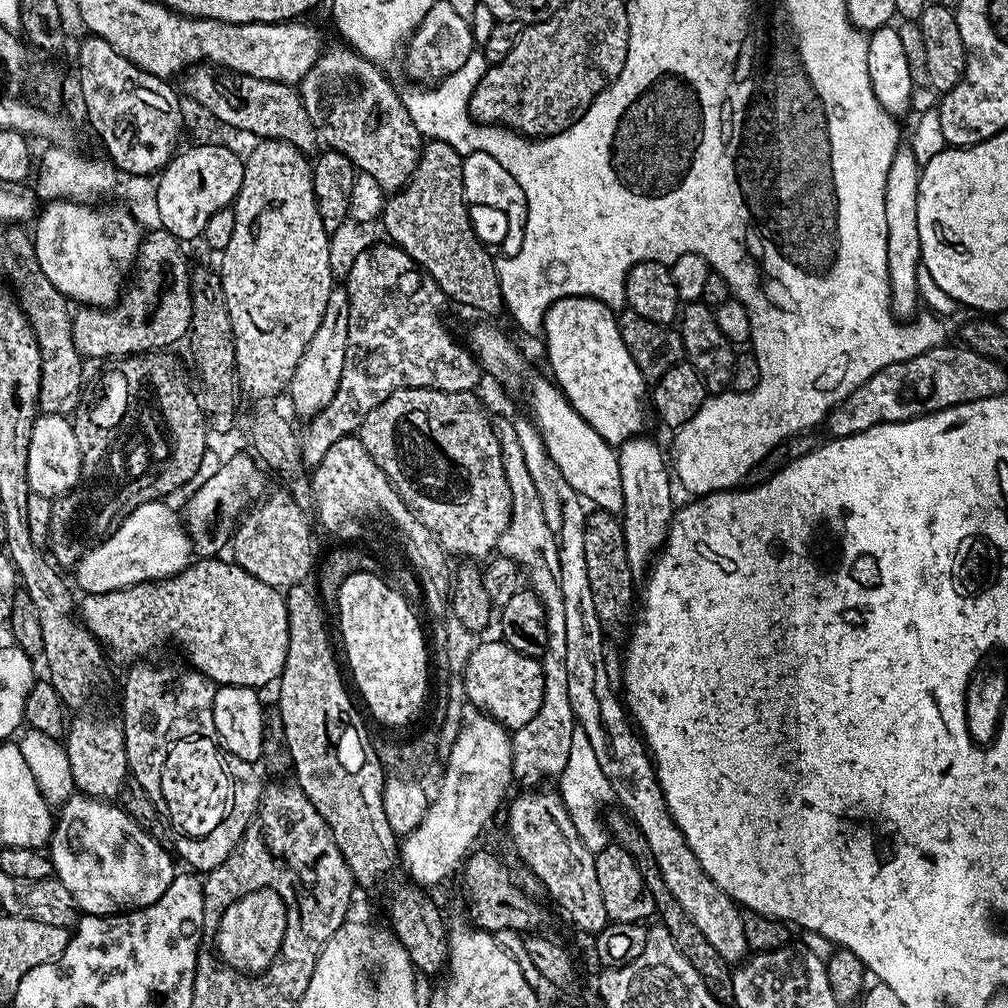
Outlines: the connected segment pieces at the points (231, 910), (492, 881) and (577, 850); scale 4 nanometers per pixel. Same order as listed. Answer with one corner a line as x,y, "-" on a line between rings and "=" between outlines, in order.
263,888
262,890
252,891
243,898
235,900
226,908
220,916
220,922
215,929
217,959
245,975
261,975
264,973
275,960
277,952
280,950
287,926
287,910
285,903
282,902
281,896
274,890
=
473,851
463,863
464,892
468,895
468,912
471,923
493,934
513,928
521,934
536,934
541,931
544,908
508,873
508,868
492,852
=
524,790
521,796
512,800
508,808
508,836
512,839
512,848
520,855
523,867
536,877
539,887
545,888
552,895
552,900
584,932
595,934
609,924
606,906
602,903
602,890
598,887
598,870
596,869
596,852
586,843
585,837
575,829
571,815
560,799
556,790

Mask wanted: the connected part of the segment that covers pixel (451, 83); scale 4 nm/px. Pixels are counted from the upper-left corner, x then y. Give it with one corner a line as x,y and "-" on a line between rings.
473,54
466,58
466,62
454,74
450,74
435,86
412,86
407,93
403,93
402,99
414,126
418,126
421,137
434,140
451,141
452,136
460,136
472,128
472,122
468,118
468,103
477,95
476,87
480,79
490,72
488,59
482,54

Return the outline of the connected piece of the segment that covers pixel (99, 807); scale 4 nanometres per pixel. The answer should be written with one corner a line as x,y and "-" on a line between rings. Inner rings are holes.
81,794
71,795
59,809
58,815
54,820
52,838
50,843
47,845
46,852
51,859
55,879
60,880
62,886
69,891
69,894
72,896
73,905
75,905
81,913
90,916
115,916
117,914
131,912
137,908
150,906
154,902
158,902
158,898
162,898
162,894
166,894
166,890
170,886
170,882
178,875
178,868
175,868
175,866
172,865
172,860
174,861
173,855
170,852
168,854
164,850
163,846
160,845
154,837
152,837
152,834
147,829
139,828
138,825
128,817
128,814
124,811
123,807
117,806
112,802
92,799
89,796

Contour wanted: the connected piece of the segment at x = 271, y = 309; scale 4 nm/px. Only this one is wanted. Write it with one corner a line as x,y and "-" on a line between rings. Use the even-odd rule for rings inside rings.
260,140
257,145
257,148
244,160
242,186
231,205
234,210
234,234
230,237
230,246
222,249
221,256
224,257
220,260
218,275
222,282
222,290
226,294
226,310
230,314
232,341
236,347
235,377
239,387
249,392
249,397
260,399
279,397
279,392
283,393
287,389
306,346
310,346
310,340
317,333
318,326
322,326
322,318
326,314
326,302
330,302
334,281
332,281
332,244
328,241
331,240
330,233
326,230
326,226
322,226
322,214
318,214
318,202
314,194
313,161
285,140

